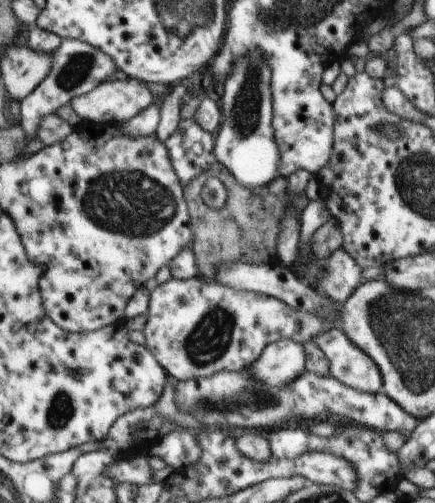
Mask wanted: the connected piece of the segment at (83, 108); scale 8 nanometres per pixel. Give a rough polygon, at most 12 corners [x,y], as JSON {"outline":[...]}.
{"outline":[[139,79],[105,81],[71,107],[83,121],[124,123],[153,103]]}

